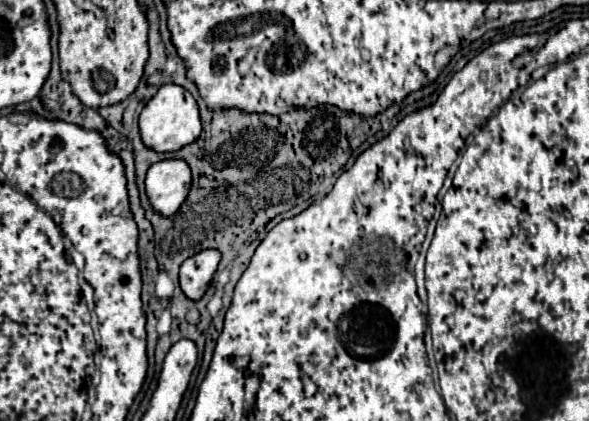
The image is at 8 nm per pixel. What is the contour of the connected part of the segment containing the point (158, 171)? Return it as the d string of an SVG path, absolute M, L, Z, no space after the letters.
M182 159L158 161L148 169L144 183L152 209L160 217L174 215L188 197L192 183L190 167Z

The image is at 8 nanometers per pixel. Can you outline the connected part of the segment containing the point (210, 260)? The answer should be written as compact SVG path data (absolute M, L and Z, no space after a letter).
M206 249L182 263L180 287L190 299L198 301L206 293L214 277L214 271L218 267L218 261L220 261L220 253L216 249Z

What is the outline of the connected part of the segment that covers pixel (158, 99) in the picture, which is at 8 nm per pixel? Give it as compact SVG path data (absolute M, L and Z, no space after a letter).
M174 83L162 85L158 89L156 97L152 97L148 101L148 105L144 107L144 111L140 113L138 125L140 125L142 143L148 149L156 151L156 153L178 151L180 147L186 147L192 141L196 141L200 131L202 131L202 123L200 123L200 115L198 115L198 105L196 105L194 97L184 87L174 85Z

